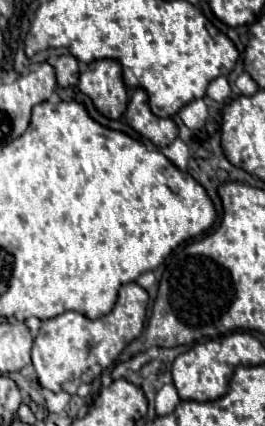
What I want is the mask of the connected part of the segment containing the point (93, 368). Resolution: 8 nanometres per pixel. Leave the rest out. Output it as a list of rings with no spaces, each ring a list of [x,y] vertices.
[[[127,283],[119,289],[119,299],[113,311],[101,319],[87,319],[77,311],[65,311],[55,319],[43,321],[33,343],[33,365],[39,383],[57,393],[75,393],[81,383],[93,381],[103,369],[111,367],[121,351],[141,335],[147,311],[147,293],[137,283]]]

